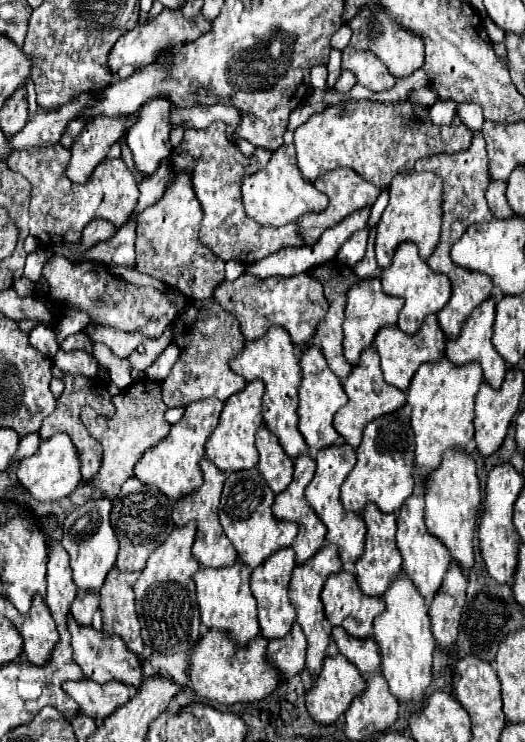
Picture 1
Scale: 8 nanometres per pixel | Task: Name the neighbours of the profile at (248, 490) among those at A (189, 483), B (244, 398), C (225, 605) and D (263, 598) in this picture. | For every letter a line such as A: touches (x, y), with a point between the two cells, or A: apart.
A: apart
B: touches (239, 469)
C: touches (244, 563)
D: touches (270, 556)

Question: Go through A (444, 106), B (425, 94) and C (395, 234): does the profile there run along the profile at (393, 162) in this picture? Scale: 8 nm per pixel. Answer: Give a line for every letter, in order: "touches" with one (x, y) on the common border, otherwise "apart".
A: touches (438, 124)
B: touches (415, 105)
C: touches (397, 173)

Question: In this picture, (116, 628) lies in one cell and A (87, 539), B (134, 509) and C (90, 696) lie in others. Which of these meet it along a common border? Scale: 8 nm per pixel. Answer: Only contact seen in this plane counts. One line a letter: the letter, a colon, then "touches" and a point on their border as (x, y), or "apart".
A: touches (105, 578)
B: touches (125, 571)
C: apart

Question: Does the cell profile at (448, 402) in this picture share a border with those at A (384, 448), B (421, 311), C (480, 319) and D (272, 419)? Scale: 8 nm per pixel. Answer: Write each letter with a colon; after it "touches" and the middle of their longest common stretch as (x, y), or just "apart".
A: touches (413, 437)
B: apart
C: touches (467, 363)
D: apart

